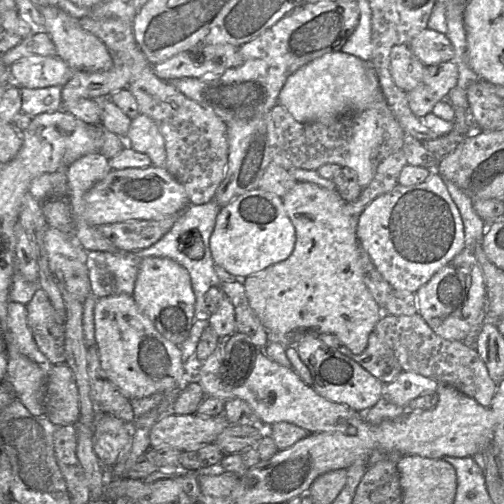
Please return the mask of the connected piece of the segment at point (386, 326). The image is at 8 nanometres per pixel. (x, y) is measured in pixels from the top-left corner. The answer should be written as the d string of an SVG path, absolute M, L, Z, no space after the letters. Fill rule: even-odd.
M419 313L410 316L383 314L373 331L391 349L403 371L428 377L440 385L452 386L483 407L491 405L498 384L490 378L475 346L438 336Z

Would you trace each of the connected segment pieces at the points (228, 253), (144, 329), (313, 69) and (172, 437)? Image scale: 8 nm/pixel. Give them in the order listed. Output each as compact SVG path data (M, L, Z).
M256 188L222 207L210 237L210 251L216 265L234 276L245 278L289 258L295 240L295 229L282 198Z
M118 294L96 299L95 345L109 379L130 400L165 393L180 385L184 373L179 346L164 338L140 311L133 295Z
M338 51L314 59L289 76L277 104L299 123L330 123L351 112L369 109L383 99L371 63Z
M198 414L162 416L151 428L150 447L170 446L179 451L192 451L215 443L219 434L230 425L224 415L202 417Z

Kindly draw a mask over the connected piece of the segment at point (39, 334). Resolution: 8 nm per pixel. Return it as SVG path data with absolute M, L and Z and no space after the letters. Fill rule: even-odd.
M39 288L26 304L27 322L39 350L53 364L66 364L65 322L55 312L47 293Z

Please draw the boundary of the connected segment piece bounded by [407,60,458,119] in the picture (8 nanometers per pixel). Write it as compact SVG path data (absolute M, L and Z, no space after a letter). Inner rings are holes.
M452 60L425 66L421 83L407 93L409 108L416 117L423 118L438 102L447 99L457 83L458 67Z

